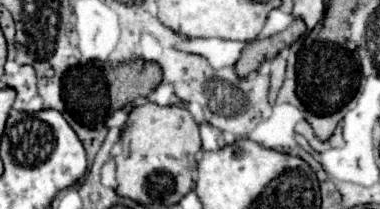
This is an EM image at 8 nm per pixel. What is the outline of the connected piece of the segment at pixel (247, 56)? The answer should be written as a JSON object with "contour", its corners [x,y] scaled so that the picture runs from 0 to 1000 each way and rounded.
{"contour":[[[771,96],[766,124],[713,182],[697,182],[697,191],[666,191],[655,201],[639,249],[634,249],[634,278],[629,297],[618,306],[618,335],[624,335],[624,364],[629,373],[645,373],[655,364],[666,335],[676,335],[687,316],[692,287],[713,287],[729,268],[734,239],[766,220],[792,163],[803,153],[803,105],[797,96]]]}

